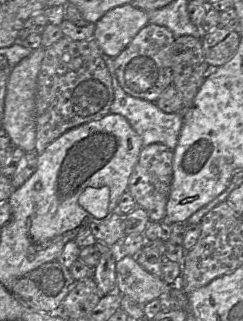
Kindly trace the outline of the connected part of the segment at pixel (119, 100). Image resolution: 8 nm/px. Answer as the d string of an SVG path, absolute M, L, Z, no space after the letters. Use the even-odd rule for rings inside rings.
M103 54L103 59L114 91L110 113L124 116L141 137L143 146L160 143L174 150L183 125L183 113L166 113L155 102L128 95L117 80L114 58Z

